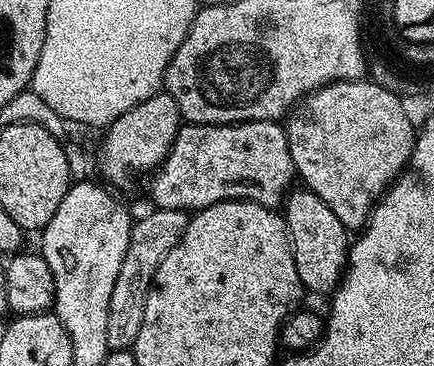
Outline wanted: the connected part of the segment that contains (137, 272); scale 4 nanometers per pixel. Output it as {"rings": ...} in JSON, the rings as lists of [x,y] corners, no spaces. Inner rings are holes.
{"rings":[[[154,208],[147,216],[133,221],[130,229],[130,245],[128,254],[124,254],[124,262],[120,262],[120,274],[116,274],[116,286],[112,286],[112,302],[108,305],[108,346],[112,350],[133,349],[136,334],[140,334],[140,326],[144,326],[144,306],[148,302],[150,285],[154,275],[164,262],[168,250],[180,242],[186,232],[190,216],[180,210],[164,210]]]}

